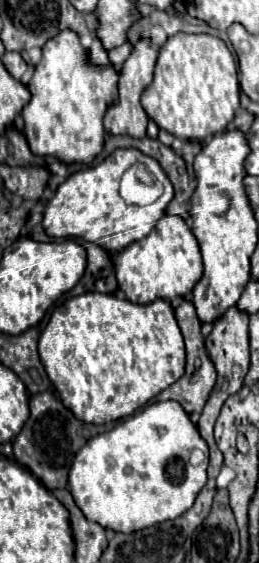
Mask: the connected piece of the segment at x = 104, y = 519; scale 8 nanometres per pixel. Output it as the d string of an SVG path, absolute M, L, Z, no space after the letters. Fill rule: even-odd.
M175 400L149 404L145 410L139 410L123 420L119 420L109 432L97 434L85 442L85 448L77 452L73 466L69 470L69 490L73 494L75 504L81 508L87 520L101 524L103 528L111 528L115 532L137 532L149 526L155 526L165 520L175 520L185 514L201 488L207 484L207 464L209 464L209 448L197 426L191 422L189 414ZM191 450L205 452L205 462L201 466L189 464Z

